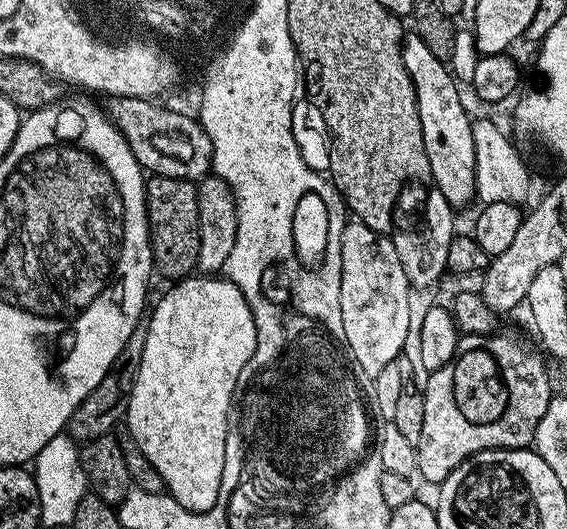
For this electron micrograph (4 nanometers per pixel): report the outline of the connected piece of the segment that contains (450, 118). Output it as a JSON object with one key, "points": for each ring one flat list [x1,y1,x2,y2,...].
{"points":[[413,33,408,34,403,41,403,64,405,73,413,83,417,97,417,113,421,117,421,137,425,137,425,157,429,157,431,170,430,182,434,190,445,193,445,201,456,209,462,209,467,202,475,199,475,153,473,151,472,116,467,116,467,107,459,96,460,84,452,74,450,66,444,60,433,57,433,52,425,46,425,41]]}

